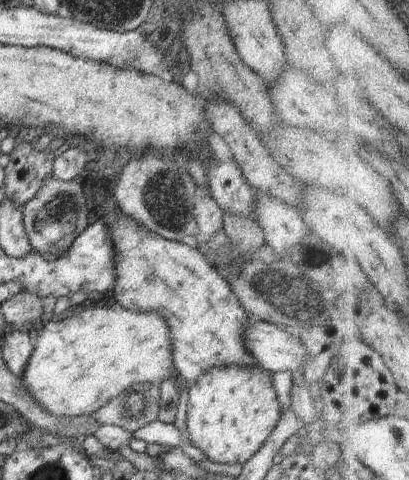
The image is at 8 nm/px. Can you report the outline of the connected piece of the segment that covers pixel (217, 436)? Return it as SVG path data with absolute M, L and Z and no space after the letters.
M214 367L188 388L188 441L209 461L219 464L247 463L278 426L280 407L271 372L257 367Z

